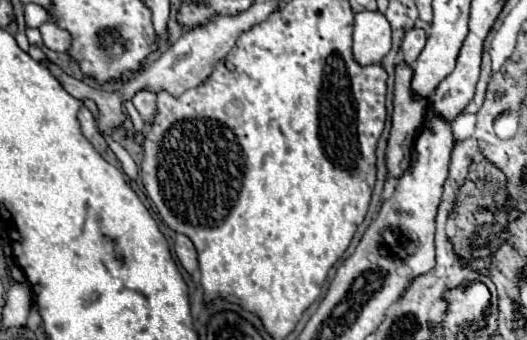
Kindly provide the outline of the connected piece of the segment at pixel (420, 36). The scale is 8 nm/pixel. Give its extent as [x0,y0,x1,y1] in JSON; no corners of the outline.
[400,29,426,65]

